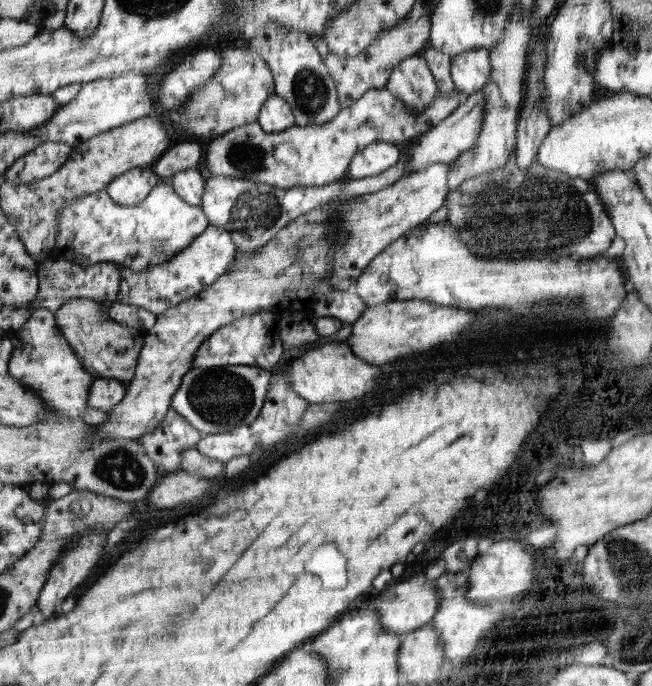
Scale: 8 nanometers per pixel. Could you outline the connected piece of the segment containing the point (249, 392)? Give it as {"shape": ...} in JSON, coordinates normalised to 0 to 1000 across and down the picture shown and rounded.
{"shape":[[[334,534],[299,536],[287,542],[262,585],[262,596],[276,602],[311,634],[337,633],[380,621],[403,598],[416,563],[416,541],[396,534]]]}

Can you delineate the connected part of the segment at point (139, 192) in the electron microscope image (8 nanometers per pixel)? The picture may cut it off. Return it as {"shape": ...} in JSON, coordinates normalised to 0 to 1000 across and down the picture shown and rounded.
{"shape":[[[212,243],[184,254],[163,276],[176,297],[210,300],[227,289],[227,283],[232,283],[232,277],[242,268],[242,257],[235,251],[235,245]]]}

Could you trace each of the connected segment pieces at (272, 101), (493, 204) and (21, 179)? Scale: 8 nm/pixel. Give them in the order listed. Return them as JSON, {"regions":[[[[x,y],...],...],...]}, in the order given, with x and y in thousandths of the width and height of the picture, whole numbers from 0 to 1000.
{"regions":[[[[416,137],[399,163],[396,181],[403,191],[414,194],[429,194],[452,184],[452,166],[446,155],[429,138]]],[[[788,219],[776,241],[733,258],[721,258],[696,277],[687,277],[683,289],[687,316],[683,324],[702,332],[702,347],[735,376],[831,376],[853,362],[893,356],[905,347],[911,359],[903,376],[906,380],[936,362],[942,350],[939,321],[919,286],[908,265],[857,246],[834,243],[822,232],[807,248],[798,246]]],[[[95,208],[60,210],[6,251],[6,262],[15,267],[44,267],[77,258],[112,223],[110,214],[100,214]]]]}

